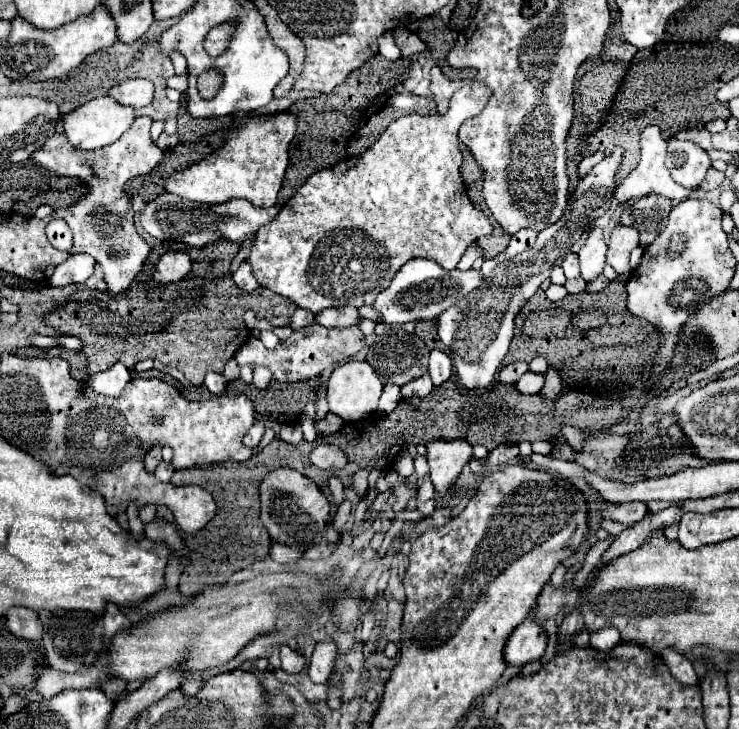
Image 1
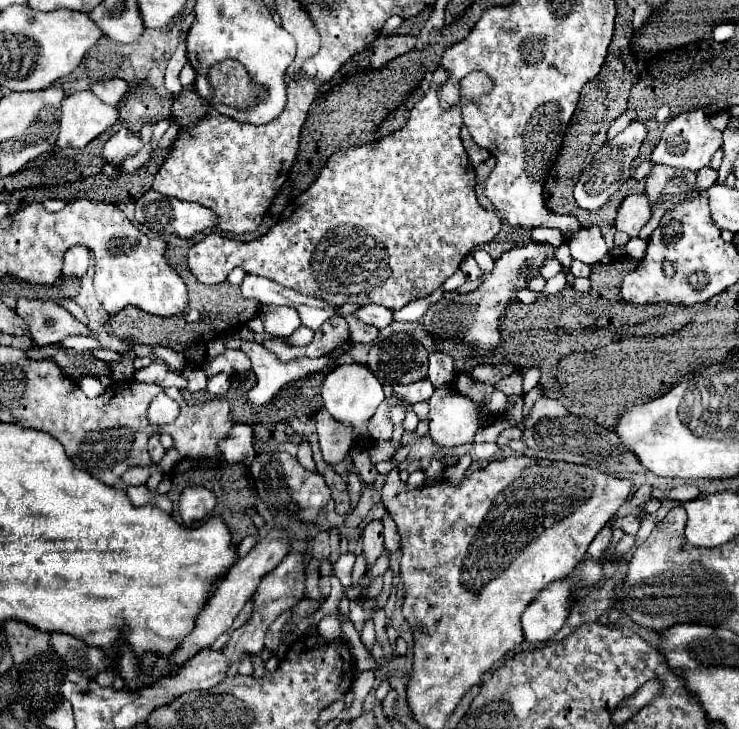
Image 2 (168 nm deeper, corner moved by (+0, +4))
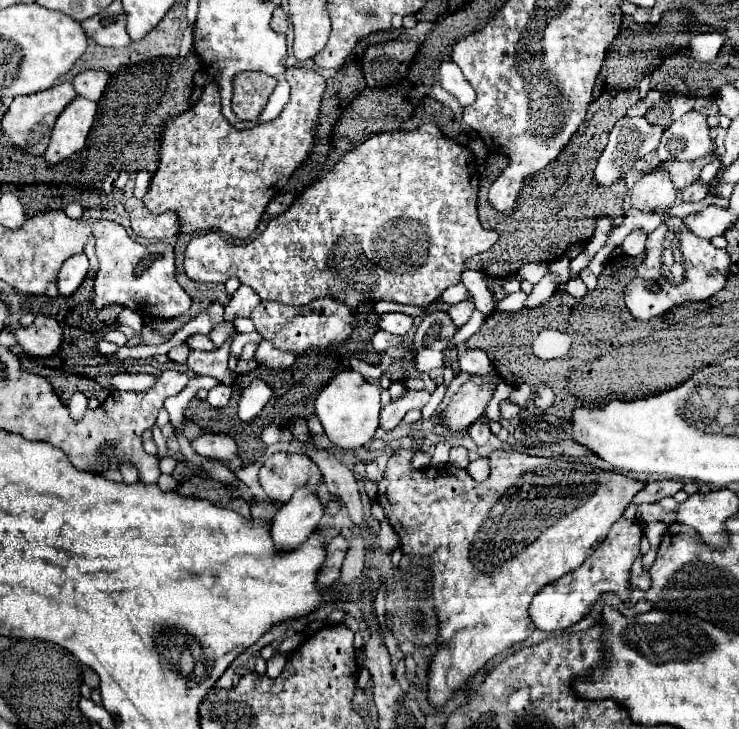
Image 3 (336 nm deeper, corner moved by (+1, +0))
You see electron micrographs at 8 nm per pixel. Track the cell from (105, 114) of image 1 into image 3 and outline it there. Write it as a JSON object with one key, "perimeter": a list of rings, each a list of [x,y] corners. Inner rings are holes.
{"perimeter":[[[76,96],[58,116],[44,158],[50,164],[58,164],[60,160],[72,156],[74,152],[80,152],[94,122],[94,116],[96,116],[96,102]]]}

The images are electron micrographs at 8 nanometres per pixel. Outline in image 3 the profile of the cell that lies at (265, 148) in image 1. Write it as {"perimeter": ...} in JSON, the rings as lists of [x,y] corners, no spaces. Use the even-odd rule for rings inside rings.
{"perimeter":[[[292,66],[286,68],[286,80],[290,84],[288,106],[272,122],[258,124],[254,128],[238,130],[220,112],[220,90],[210,82],[204,86],[200,100],[186,112],[164,122],[164,130],[156,136],[160,142],[158,170],[150,182],[150,190],[142,198],[152,214],[174,212],[178,216],[178,232],[192,234],[204,230],[222,230],[234,238],[248,238],[276,192],[288,182],[294,170],[308,158],[314,148],[316,126],[320,116],[320,102],[326,88],[326,80],[312,68]]]}

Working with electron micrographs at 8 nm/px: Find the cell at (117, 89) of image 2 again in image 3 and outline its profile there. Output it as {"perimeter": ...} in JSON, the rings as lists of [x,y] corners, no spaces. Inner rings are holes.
{"perimeter":[[[84,70],[72,78],[76,92],[88,100],[98,100],[108,84],[108,72],[104,70]]]}

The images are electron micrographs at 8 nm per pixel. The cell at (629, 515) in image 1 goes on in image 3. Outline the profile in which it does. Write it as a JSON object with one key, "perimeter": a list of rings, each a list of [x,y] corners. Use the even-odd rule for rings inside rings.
{"perimeter":[[[654,480],[650,484],[646,484],[636,496],[634,496],[634,504],[644,504],[644,502],[658,502],[666,496],[674,496],[678,490],[682,490],[684,482],[682,480]]]}

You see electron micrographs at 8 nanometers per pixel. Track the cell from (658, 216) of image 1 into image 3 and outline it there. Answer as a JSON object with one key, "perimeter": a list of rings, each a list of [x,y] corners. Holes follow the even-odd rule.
{"perimeter":[[[716,152],[708,154],[708,158],[700,158],[700,160],[692,160],[692,162],[662,162],[660,168],[668,170],[672,176],[672,182],[678,190],[684,190],[686,186],[694,184],[700,176],[700,170],[704,168],[704,164],[716,160]]]}

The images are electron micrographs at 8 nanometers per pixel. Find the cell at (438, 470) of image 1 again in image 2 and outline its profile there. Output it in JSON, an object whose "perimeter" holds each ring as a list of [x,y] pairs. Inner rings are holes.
{"perimeter":[[[441,386],[429,398],[429,408],[429,436],[437,446],[473,444],[473,436],[479,430],[479,414],[473,400],[449,386]]]}

